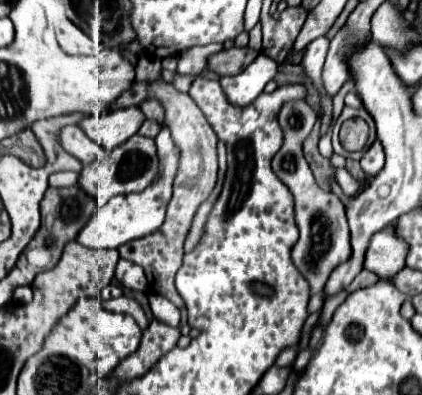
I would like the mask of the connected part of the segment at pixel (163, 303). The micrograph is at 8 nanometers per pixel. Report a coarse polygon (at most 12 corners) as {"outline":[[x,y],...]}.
{"outline":[[150,293],[152,313],[172,327],[180,311],[166,297]]}

